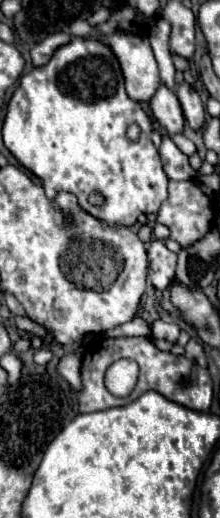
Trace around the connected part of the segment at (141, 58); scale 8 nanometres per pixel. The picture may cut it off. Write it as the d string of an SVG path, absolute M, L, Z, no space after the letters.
M113 34L105 38L105 44L109 44L119 58L129 98L135 102L149 102L161 86L159 68L149 38L135 34Z

